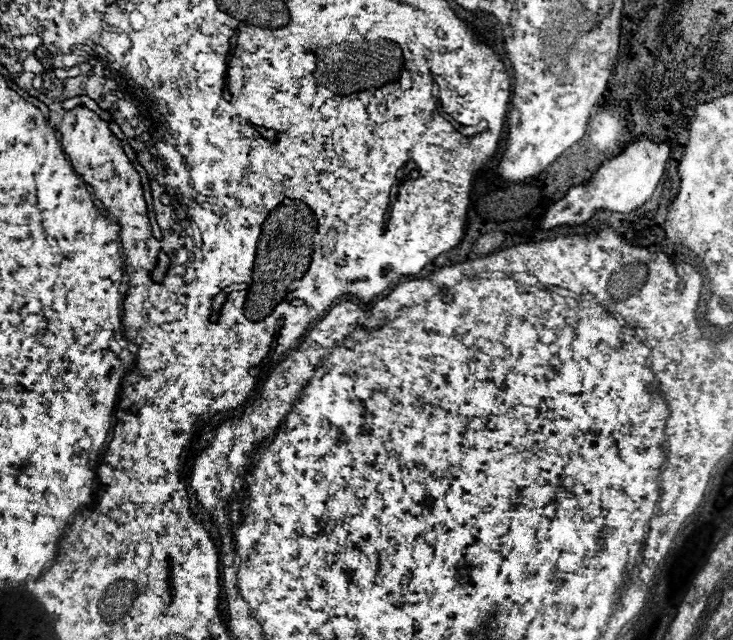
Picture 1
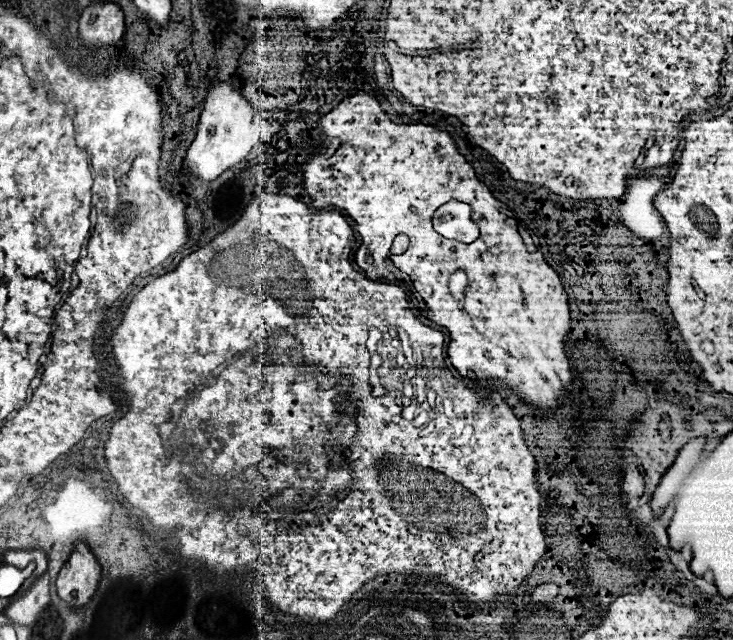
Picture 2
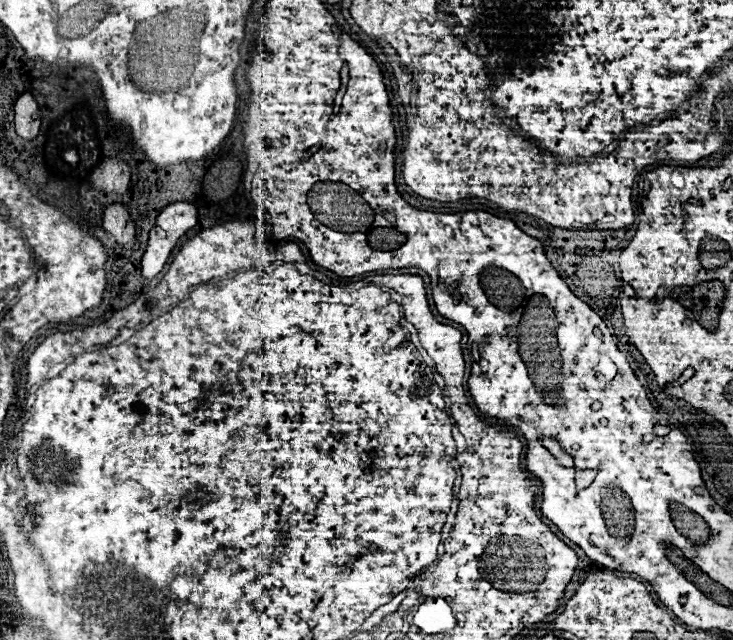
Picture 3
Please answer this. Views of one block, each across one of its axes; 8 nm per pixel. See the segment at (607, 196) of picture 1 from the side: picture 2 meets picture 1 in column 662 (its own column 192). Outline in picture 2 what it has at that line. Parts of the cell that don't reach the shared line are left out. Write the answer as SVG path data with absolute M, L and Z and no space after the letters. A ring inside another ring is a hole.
M226 82L212 84L204 100L196 138L190 144L184 160L186 172L198 176L204 182L216 180L224 170L236 166L252 152L252 148L260 142L260 128L262 128L260 114L238 90L232 88L232 84Z

